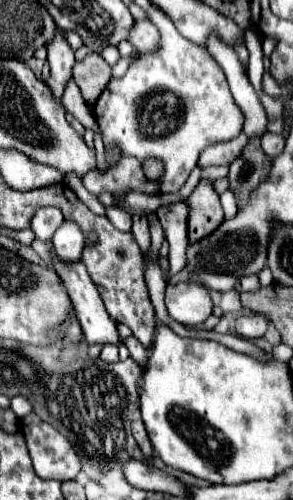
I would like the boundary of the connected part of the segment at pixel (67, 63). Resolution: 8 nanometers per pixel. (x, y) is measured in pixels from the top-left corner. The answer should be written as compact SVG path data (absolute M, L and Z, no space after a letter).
M61 29L55 31L53 39L45 47L47 47L47 61L51 67L51 77L45 83L51 87L53 95L57 99L61 99L63 87L71 79L71 67L73 67L75 55L73 55L73 49L67 43L65 33Z

